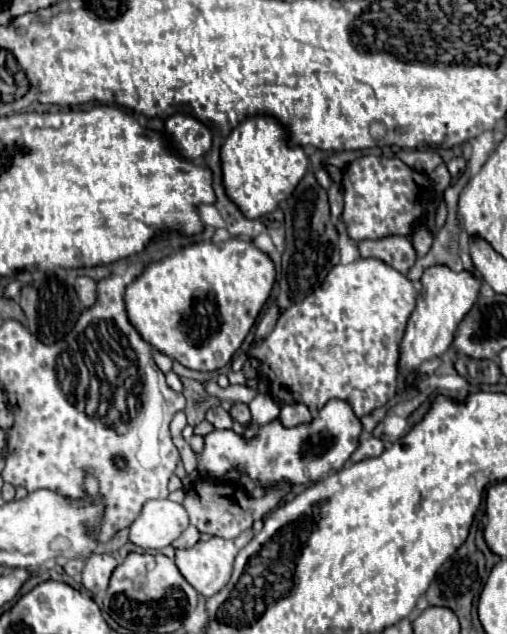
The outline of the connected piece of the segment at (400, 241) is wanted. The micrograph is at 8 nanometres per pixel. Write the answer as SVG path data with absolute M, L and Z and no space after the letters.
M392 235L390 239L378 239L378 241L362 241L358 243L358 251L362 259L380 259L386 265L394 267L402 275L408 273L408 269L416 261L416 251L408 237Z

